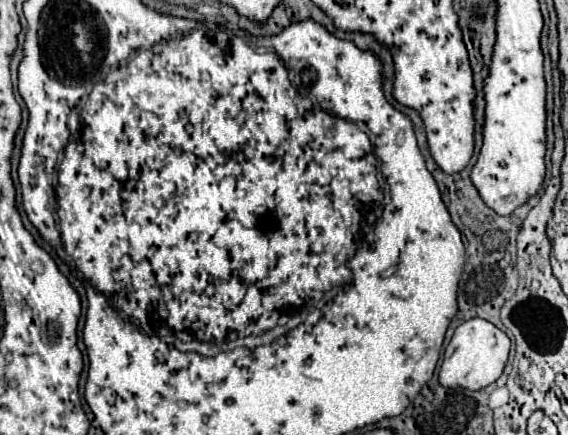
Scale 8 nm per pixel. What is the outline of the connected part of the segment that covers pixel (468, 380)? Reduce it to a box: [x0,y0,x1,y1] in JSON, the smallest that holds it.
[438,318,510,390]

